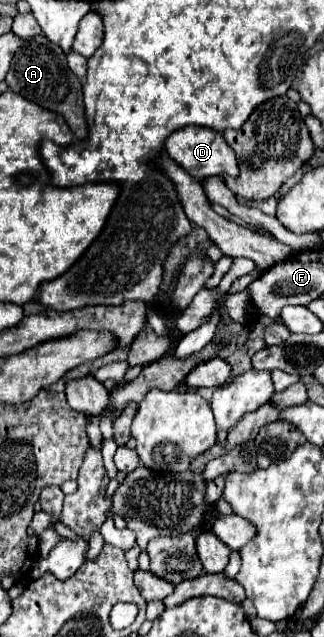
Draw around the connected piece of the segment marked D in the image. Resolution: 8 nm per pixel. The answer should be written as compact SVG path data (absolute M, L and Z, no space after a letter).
M189 125L189 127L183 127L175 133L171 133L169 139L165 141L165 151L179 167L183 167L197 181L205 181L209 177L221 177L221 175L229 175L229 177L239 175L237 157L233 153L233 149L227 145L227 141L223 139L223 135L219 131L213 131L207 127Z

